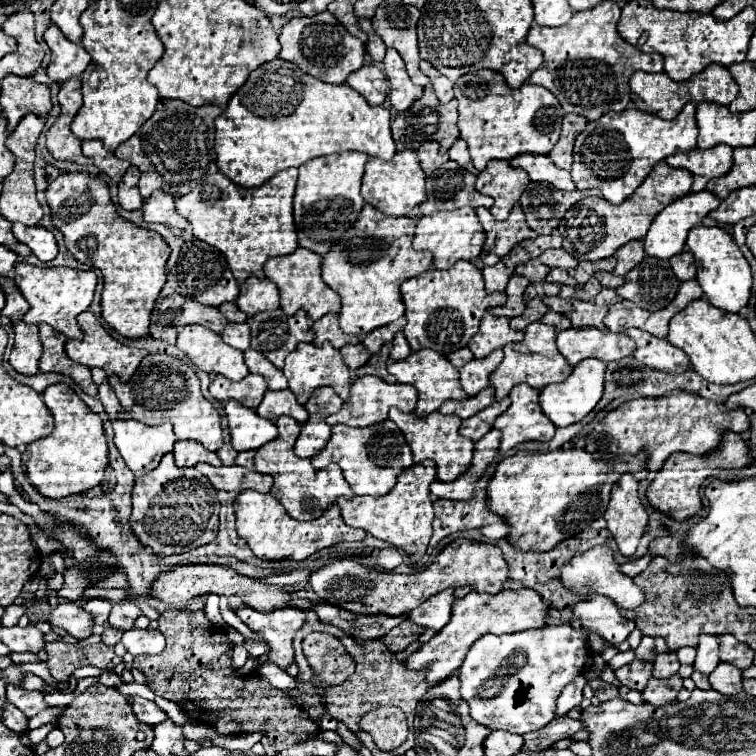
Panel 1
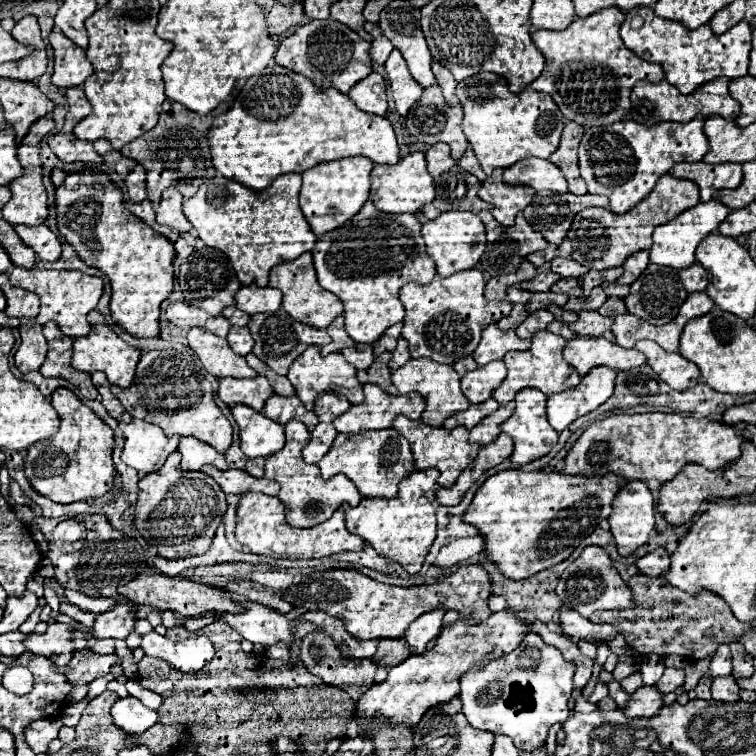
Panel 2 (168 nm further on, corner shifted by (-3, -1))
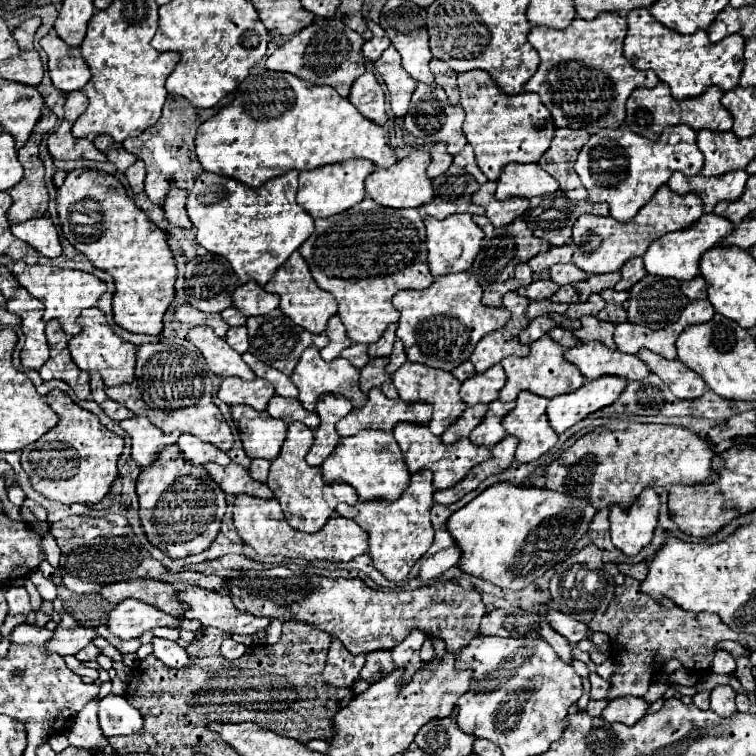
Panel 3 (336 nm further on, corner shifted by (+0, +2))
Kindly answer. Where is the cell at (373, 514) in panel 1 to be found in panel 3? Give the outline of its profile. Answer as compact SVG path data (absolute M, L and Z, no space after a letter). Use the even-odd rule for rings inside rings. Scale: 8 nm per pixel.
M428 469L414 473L408 489L396 501L376 499L358 501L356 505L338 505L336 513L356 521L368 533L368 555L372 557L376 569L390 581L402 581L414 567L414 563L428 551L434 539L434 529L430 523L430 507L434 503L432 473Z

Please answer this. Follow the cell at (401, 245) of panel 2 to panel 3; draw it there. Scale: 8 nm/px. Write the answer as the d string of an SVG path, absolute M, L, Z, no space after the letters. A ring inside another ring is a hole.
M366 197L358 205L348 211L328 217L316 219L316 229L308 241L300 247L302 257L306 259L314 281L320 289L332 293L338 301L338 315L346 327L348 337L354 343L376 343L390 323L396 323L400 313L392 305L392 297L400 289L424 289L430 287L434 277L428 269L426 261L426 231L418 209L388 209Z

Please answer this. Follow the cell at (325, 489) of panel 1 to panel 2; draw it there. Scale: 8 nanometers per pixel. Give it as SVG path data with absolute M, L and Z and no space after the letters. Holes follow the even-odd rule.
M287 422L285 434L287 434L285 448L281 452L277 452L275 456L269 456L265 462L265 478L281 484L279 500L283 502L285 518L293 528L313 528L313 526L325 522L341 504L347 502L351 506L357 506L363 500L357 486L347 476L333 476L331 480L323 480L319 468L309 466L301 458L303 446L311 440L311 434L303 422Z

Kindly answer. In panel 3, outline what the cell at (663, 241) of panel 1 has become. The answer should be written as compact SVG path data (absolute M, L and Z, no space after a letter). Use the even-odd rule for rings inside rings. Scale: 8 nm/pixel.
M704 213L700 217L700 221L696 221L692 227L680 229L676 233L666 233L664 237L658 237L656 241L652 241L652 245L644 253L644 267L650 275L674 277L674 279L680 279L680 281L688 281L688 279L692 279L700 273L700 269L698 269L700 255L706 249L718 245L720 239L726 237L732 229L734 229L734 225L726 217L720 217L716 213Z

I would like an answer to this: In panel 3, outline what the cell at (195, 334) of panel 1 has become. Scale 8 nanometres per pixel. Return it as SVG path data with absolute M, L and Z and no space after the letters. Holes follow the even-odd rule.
M192 327L188 339L202 351L208 369L218 377L242 377L254 379L254 371L242 361L242 355L236 353L222 337L218 337L212 327Z

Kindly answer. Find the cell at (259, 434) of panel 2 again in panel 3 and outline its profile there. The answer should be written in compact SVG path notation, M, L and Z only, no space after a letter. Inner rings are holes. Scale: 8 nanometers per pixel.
M234 405L230 411L240 431L246 455L250 459L276 459L286 439L286 423L270 417L266 411L256 411L248 405Z

